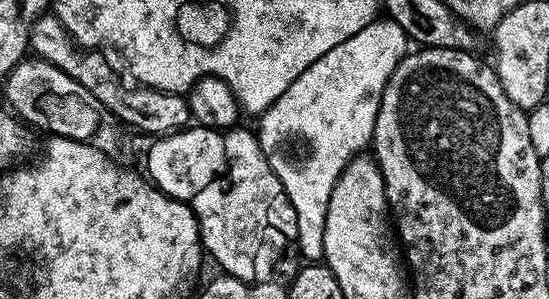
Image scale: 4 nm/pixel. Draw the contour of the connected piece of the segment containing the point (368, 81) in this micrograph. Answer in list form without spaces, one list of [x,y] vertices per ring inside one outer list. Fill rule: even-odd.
[[[387,16],[378,17],[362,31],[324,53],[258,117],[259,126],[255,128],[257,142],[268,156],[272,170],[279,176],[288,199],[291,200],[296,214],[298,251],[306,261],[317,262],[324,257],[323,228],[326,227],[327,204],[330,203],[331,192],[334,191],[343,168],[368,147],[387,80],[408,50],[409,41],[403,28]],[[289,138],[302,138],[305,142],[308,152],[303,159],[291,158],[281,150]]]

